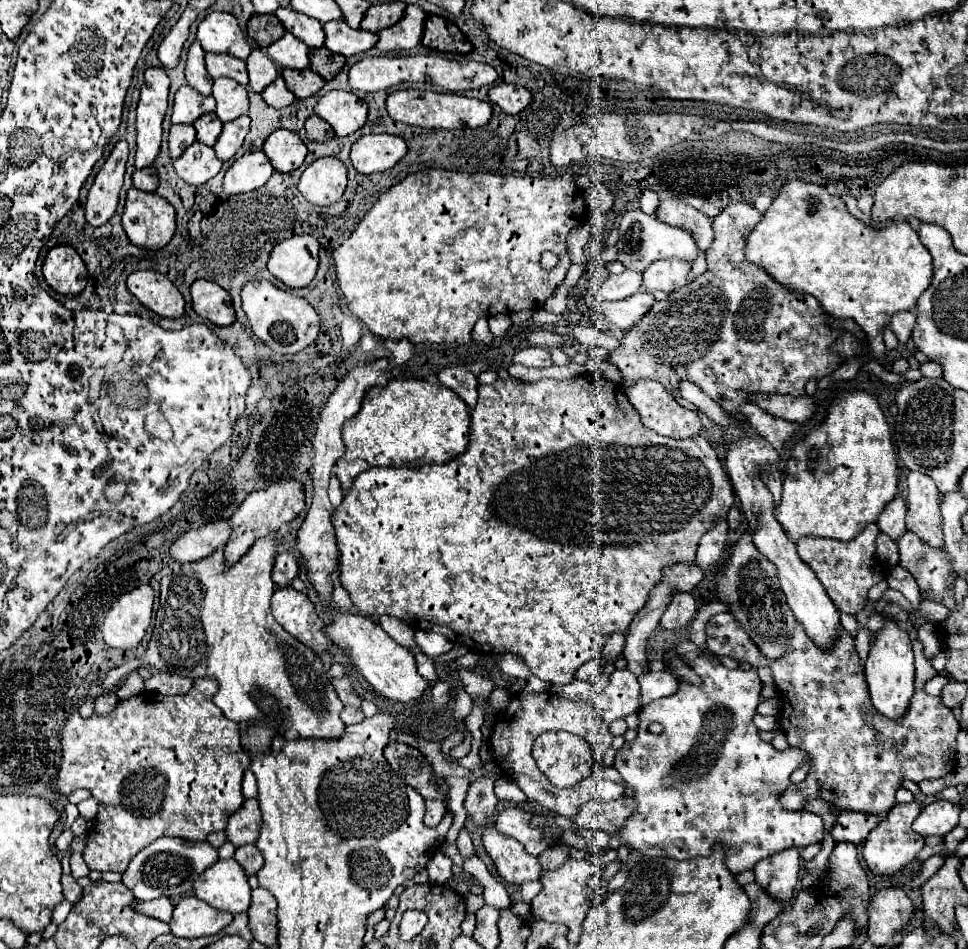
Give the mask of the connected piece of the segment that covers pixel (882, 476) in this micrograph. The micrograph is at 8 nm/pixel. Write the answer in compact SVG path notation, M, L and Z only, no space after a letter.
M864 390L844 392L830 404L824 420L800 440L786 460L782 484L782 500L776 506L776 520L796 542L802 536L822 536L836 540L852 540L868 522L876 522L886 504L896 496L898 460L890 438L890 428L878 400Z

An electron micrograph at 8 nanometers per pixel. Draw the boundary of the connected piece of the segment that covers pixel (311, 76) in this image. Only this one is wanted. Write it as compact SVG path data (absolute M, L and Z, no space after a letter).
M286 68L286 70L282 70L282 78L284 78L288 90L292 90L296 98L308 98L324 86L324 78L310 68L304 68L304 70Z

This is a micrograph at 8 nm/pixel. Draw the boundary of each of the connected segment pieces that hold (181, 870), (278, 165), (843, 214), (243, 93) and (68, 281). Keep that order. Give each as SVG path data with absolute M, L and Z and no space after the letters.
M162 836L150 846L140 850L122 874L122 882L132 890L136 900L154 900L160 896L184 896L190 894L198 876L218 860L218 850L208 840L182 840L174 836Z
M276 130L264 142L264 152L276 172L292 172L306 158L306 146L292 130Z
M792 180L782 186L772 206L750 232L746 240L746 258L762 266L776 282L784 284L786 288L812 294L830 316L852 318L866 332L868 344L872 344L872 356L882 366L888 364L882 342L882 328L896 312L912 310L934 276L932 256L920 242L910 222L892 222L890 226L876 230L852 216L840 196L828 194L824 186L806 184L800 180Z
M216 78L212 96L216 98L216 114L222 122L236 120L248 112L248 90L242 84L236 84L228 78Z
M54 246L44 260L44 278L58 294L80 294L88 280L88 270L72 246Z

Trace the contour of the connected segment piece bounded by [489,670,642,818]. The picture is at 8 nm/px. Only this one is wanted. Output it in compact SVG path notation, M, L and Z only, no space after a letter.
M614 670L610 674L608 686L602 688L596 696L592 696L588 702L566 700L552 692L550 694L548 692L520 692L510 698L508 708L502 712L496 723L502 724L504 730L500 730L499 725L495 726L495 730L493 729L489 739L493 759L502 768L504 776L514 780L522 788L522 792L528 796L528 800L538 802L538 806L546 812L556 812L560 816L572 818L572 816L576 816L580 804L584 804L596 796L596 792L590 788L590 784L594 784L596 780L584 778L570 790L560 790L554 784L550 784L548 778L538 770L538 766L532 758L532 744L534 744L536 736L540 736L548 730L566 730L572 734L580 734L588 742L594 760L600 762L604 752L612 744L612 734L608 730L610 722L620 720L632 712L638 712L640 708L642 708L640 684L638 684L636 676L632 676L632 672L628 672L628 670Z

